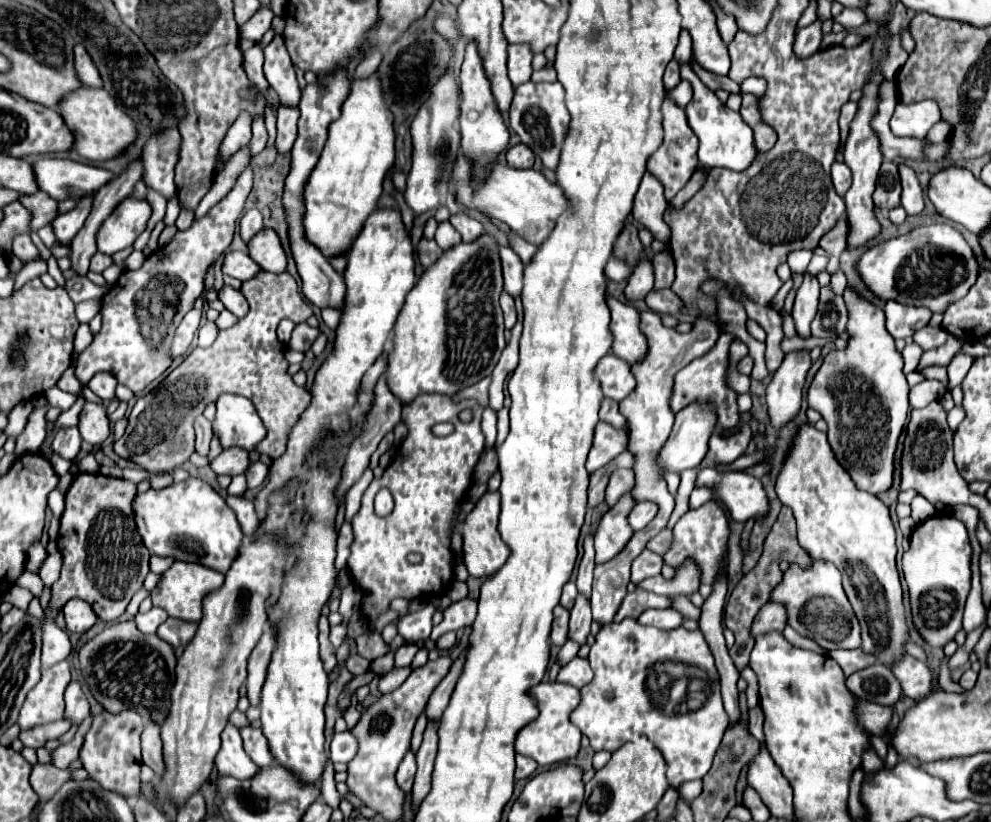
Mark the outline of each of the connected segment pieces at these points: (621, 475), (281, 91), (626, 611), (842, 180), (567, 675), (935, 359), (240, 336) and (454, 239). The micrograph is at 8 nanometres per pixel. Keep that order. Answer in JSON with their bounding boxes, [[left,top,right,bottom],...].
[[605,470,635,506],[263,36,301,106],[613,590,671,622],[831,162,851,196],[557,656,593,688],[919,336,961,368],[115,272,313,472],[435,222,461,250]]

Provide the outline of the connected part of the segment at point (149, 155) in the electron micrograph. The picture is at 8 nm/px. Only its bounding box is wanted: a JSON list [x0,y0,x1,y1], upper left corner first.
[143,128,181,198]

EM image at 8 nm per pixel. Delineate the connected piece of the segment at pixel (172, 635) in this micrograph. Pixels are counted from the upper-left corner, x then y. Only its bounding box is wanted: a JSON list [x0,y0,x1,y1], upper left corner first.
[157,618,197,648]

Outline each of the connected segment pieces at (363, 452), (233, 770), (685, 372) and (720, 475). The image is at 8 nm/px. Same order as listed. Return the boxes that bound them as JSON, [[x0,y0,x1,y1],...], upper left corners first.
[[339,374,401,498],[215,724,259,780],[671,332,739,432],[695,468,769,522]]

